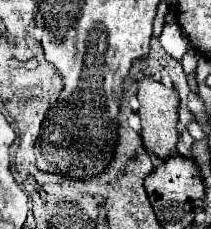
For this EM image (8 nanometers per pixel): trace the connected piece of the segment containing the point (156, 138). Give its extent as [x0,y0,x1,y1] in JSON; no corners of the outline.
[137,76,179,158]

